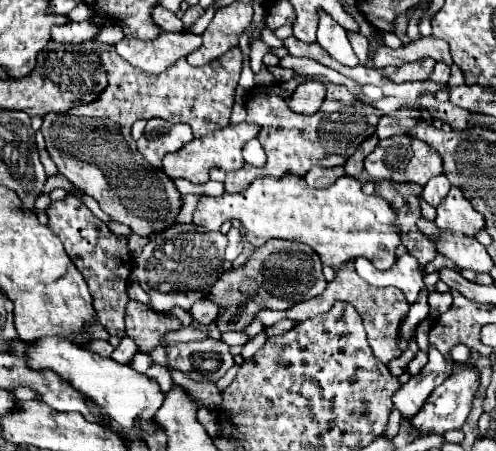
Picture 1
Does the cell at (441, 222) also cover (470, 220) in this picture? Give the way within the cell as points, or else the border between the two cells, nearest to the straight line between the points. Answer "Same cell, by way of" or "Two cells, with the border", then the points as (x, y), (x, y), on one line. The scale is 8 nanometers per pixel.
Same cell, by way of (451, 217)

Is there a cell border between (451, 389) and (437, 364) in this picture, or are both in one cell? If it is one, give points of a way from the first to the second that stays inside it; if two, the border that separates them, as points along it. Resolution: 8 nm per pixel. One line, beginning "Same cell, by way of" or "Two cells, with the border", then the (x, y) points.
Two cells, with the border (418, 411), (427, 402), (432, 390), (443, 384), (446, 378), (452, 377), (452, 374), (455, 374), (455, 371), (461, 368)

